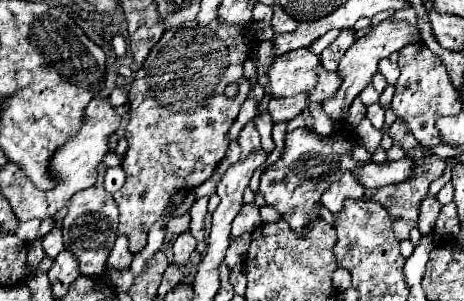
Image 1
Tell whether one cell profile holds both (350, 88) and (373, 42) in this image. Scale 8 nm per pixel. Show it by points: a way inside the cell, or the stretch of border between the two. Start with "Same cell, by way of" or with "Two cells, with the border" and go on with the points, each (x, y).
Same cell, by way of (354, 87), (368, 53)

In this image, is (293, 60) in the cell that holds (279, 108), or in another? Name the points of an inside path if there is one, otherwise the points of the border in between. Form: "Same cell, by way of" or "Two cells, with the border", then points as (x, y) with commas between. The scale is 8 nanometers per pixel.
Two cells, with the border (271, 100), (291, 98), (299, 94), (308, 93)

